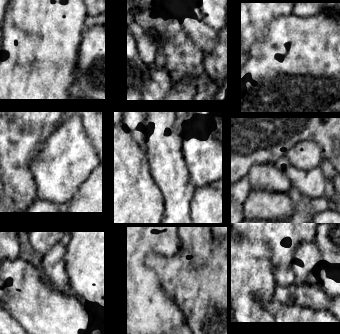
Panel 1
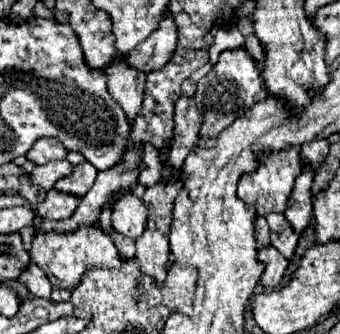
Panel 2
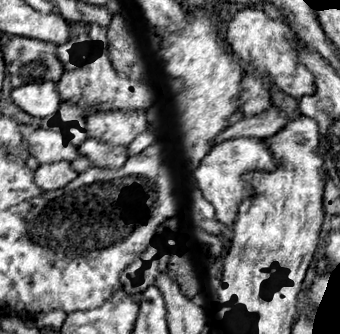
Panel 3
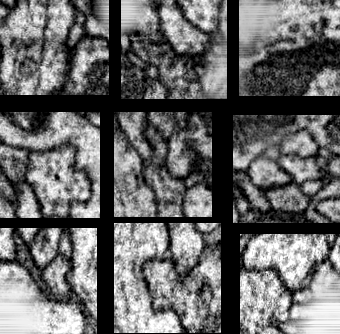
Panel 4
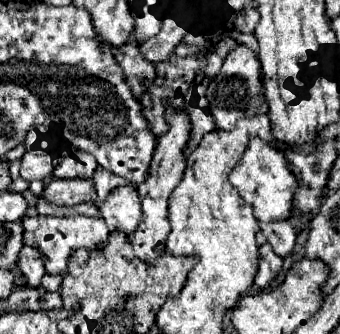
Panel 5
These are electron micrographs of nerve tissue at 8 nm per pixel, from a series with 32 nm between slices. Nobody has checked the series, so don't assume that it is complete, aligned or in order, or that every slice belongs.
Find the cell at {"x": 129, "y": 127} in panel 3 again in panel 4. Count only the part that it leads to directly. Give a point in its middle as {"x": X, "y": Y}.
{"x": 291, "y": 200}

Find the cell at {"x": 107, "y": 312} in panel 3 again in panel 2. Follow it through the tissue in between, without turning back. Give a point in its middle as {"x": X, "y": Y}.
{"x": 73, "y": 8}

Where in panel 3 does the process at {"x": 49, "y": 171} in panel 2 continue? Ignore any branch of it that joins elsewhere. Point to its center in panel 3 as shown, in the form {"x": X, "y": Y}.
{"x": 45, "y": 145}

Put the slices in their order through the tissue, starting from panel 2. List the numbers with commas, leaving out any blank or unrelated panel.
2, 4, 5, 1, 3

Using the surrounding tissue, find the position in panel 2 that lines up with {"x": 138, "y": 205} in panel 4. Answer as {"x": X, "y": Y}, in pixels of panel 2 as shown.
{"x": 189, "y": 210}

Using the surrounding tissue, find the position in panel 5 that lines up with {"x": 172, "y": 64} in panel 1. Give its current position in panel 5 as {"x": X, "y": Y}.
{"x": 186, "y": 77}

